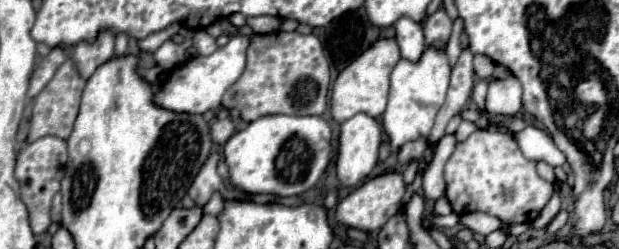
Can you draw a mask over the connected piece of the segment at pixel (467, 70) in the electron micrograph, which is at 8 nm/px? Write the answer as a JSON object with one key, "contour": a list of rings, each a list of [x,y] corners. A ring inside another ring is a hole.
{"contour":[[[468,48],[462,50],[462,54],[458,58],[458,64],[452,70],[452,80],[450,80],[450,88],[448,88],[446,102],[440,108],[438,116],[436,116],[436,124],[434,124],[434,130],[432,130],[432,136],[428,138],[428,142],[440,140],[444,136],[444,130],[446,130],[448,120],[454,114],[462,112],[462,108],[466,106],[466,102],[470,98],[470,92],[472,92],[472,86],[474,86],[472,58],[474,58],[474,54]]]}

